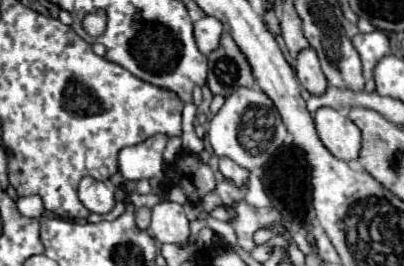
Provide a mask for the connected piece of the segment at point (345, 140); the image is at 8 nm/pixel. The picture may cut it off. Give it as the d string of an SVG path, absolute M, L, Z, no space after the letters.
M320 107L314 113L314 123L324 147L342 161L352 161L360 153L360 131L340 111Z

